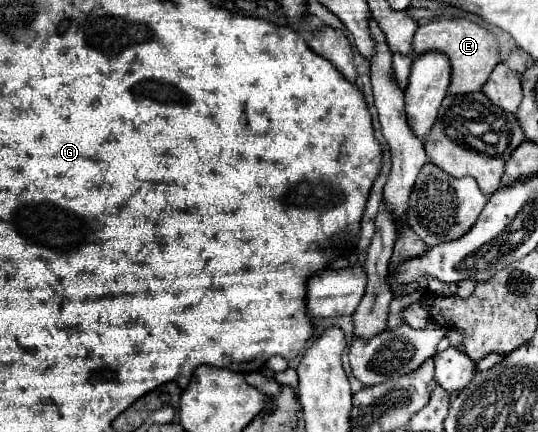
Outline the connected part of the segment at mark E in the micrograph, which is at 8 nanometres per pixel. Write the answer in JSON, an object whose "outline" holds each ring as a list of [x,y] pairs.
{"outline":[[[443,19],[443,21],[433,21],[433,23],[419,27],[413,39],[413,55],[419,57],[429,51],[439,51],[449,57],[451,61],[449,93],[451,95],[479,91],[483,83],[487,81],[491,69],[501,61],[495,35],[467,19]]]}

